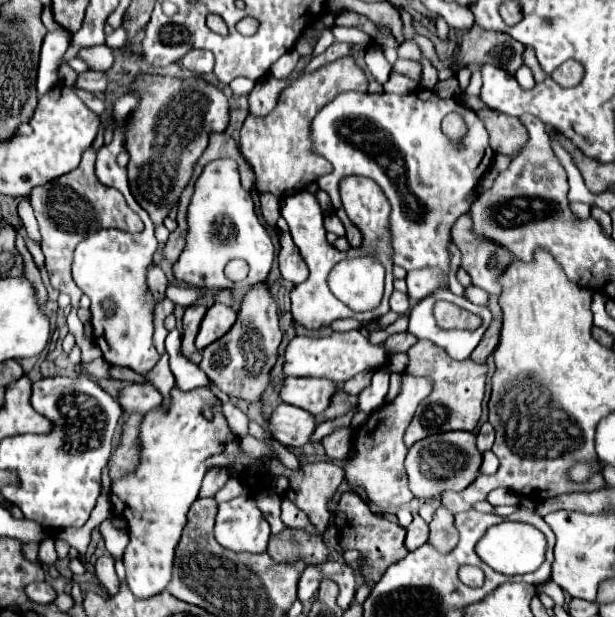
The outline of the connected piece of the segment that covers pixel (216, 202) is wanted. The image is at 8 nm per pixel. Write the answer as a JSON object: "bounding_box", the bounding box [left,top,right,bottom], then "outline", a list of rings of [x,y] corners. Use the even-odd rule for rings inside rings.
{"bounding_box":[174,159,274,289],"outline":[[[218,159],[208,163],[196,181],[194,195],[188,205],[186,247],[174,263],[174,275],[178,281],[192,287],[234,289],[238,283],[232,283],[224,275],[224,267],[232,259],[244,259],[250,265],[248,287],[254,287],[266,281],[272,269],[274,245],[268,231],[256,217],[252,195],[240,185],[236,163],[232,159]]]}

